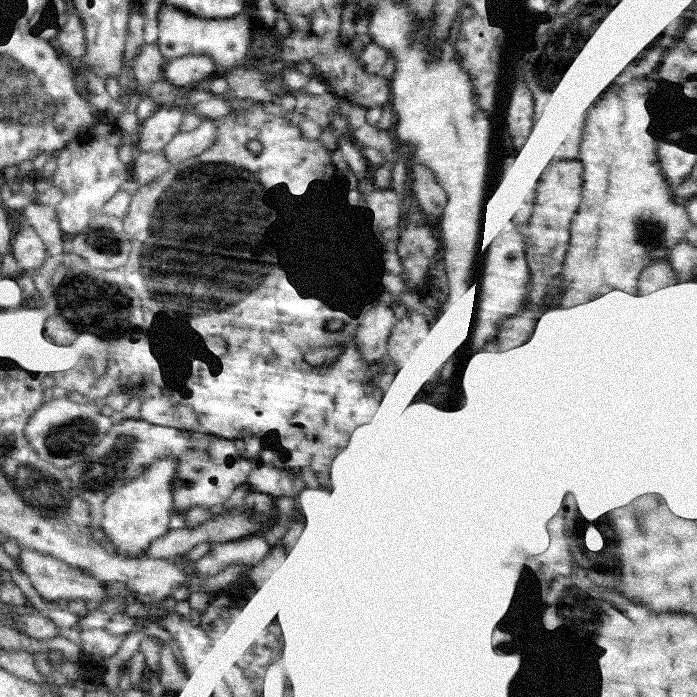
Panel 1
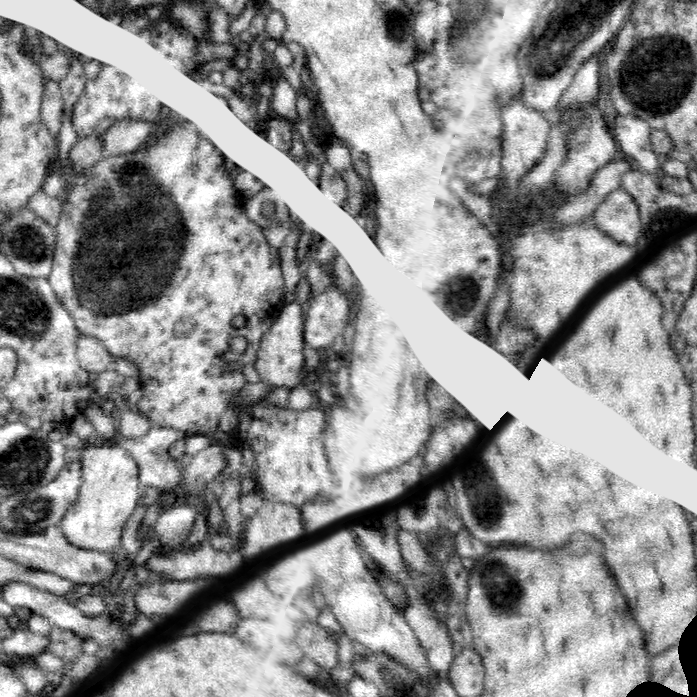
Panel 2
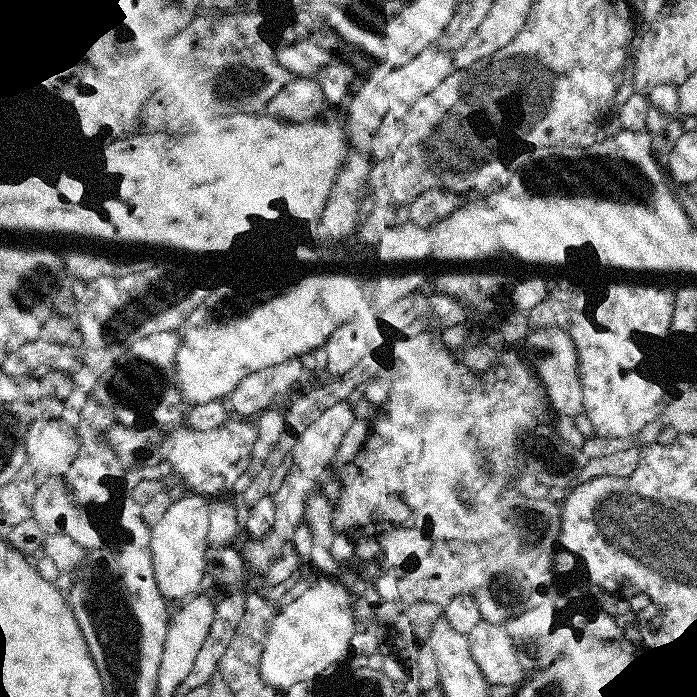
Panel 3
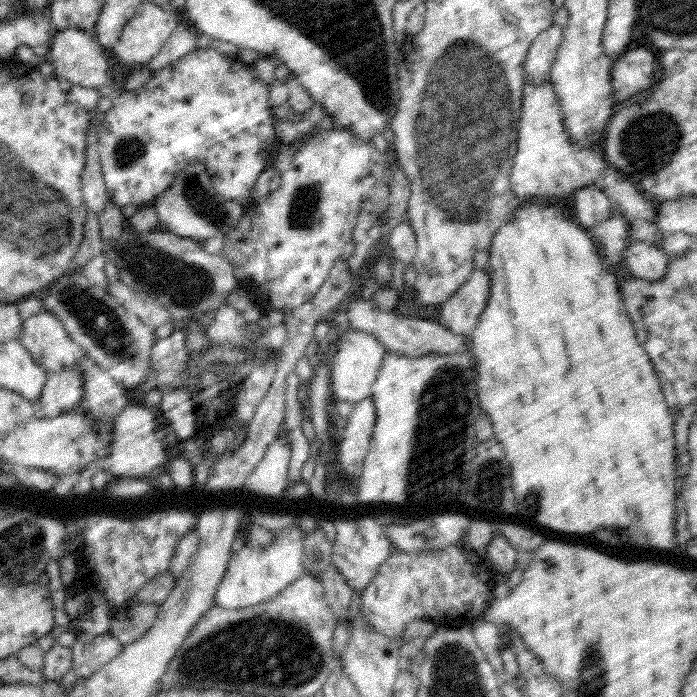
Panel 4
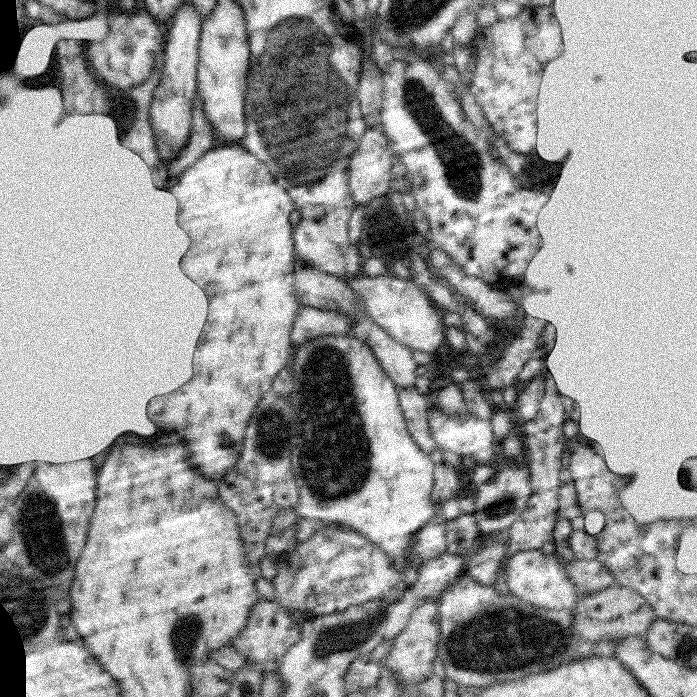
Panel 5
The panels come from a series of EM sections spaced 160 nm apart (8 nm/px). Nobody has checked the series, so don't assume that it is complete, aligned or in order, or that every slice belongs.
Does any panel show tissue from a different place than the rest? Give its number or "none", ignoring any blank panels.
none

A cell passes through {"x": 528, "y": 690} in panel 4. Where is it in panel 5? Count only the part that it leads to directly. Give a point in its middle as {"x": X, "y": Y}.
{"x": 212, "y": 681}

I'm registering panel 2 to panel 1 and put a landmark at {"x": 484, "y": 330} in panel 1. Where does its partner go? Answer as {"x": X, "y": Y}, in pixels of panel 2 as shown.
{"x": 446, "y": 301}

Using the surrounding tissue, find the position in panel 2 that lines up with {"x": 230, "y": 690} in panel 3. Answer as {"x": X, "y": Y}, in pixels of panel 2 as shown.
{"x": 96, "y": 571}

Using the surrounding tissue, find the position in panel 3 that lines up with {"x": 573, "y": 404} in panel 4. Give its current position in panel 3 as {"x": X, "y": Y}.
{"x": 205, "y": 224}

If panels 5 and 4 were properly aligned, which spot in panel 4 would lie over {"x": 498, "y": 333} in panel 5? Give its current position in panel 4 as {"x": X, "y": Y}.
{"x": 263, "y": 383}

